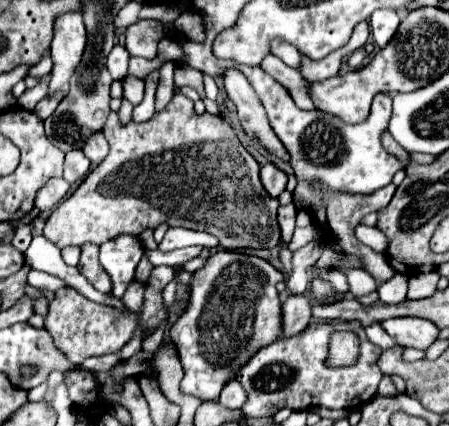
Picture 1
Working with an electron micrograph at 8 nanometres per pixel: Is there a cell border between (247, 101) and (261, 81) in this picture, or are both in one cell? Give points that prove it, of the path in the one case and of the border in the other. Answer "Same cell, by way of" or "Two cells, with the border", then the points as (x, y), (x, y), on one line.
Two cells, with the border (234, 65), (247, 77), (257, 96), (261, 99), (271, 128), (273, 128), (278, 139), (289, 153), (289, 162)

